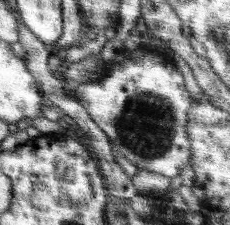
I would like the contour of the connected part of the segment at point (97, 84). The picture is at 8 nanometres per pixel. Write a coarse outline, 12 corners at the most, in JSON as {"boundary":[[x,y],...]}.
{"boundary":[[118,51],[74,98],[123,159],[191,165],[193,99],[169,54]]}

